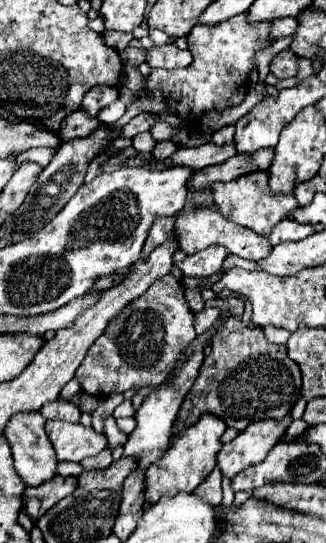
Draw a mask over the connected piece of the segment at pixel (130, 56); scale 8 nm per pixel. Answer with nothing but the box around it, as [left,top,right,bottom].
[119,47,145,65]

